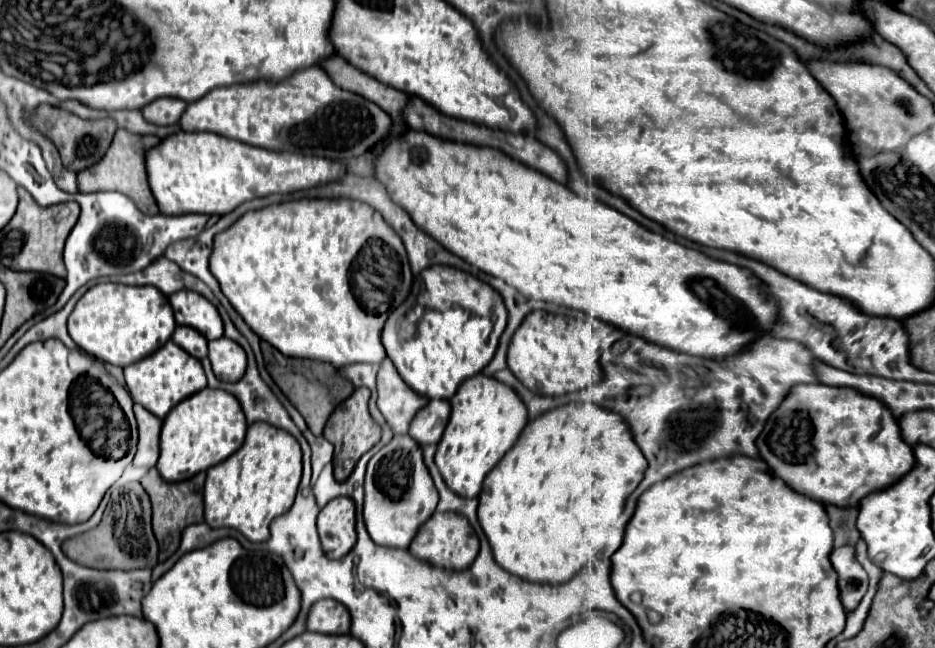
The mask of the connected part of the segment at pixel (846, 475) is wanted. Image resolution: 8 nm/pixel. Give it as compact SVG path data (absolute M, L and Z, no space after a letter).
M803 383L791 387L783 403L771 413L757 439L761 459L791 489L839 507L859 505L873 491L897 483L915 465L913 447L903 443L891 411L851 387Z

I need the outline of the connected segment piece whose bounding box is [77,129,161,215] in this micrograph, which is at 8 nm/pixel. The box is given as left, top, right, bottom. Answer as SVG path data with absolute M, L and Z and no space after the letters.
M119 129L111 141L111 147L107 149L107 155L103 155L103 159L99 163L95 163L95 167L87 167L87 171L77 173L79 191L83 191L83 193L119 191L119 193L127 195L139 207L139 211L143 211L145 215L157 215L159 209L151 195L149 183L147 183L147 173L145 173L145 151L155 147L159 141L161 139L155 135L135 135L125 129Z

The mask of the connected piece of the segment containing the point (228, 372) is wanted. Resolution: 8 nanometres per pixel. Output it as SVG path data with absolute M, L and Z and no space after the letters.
M227 337L209 341L209 359L211 359L211 367L217 379L235 383L245 375L247 355L241 349L241 345L237 345L235 341Z

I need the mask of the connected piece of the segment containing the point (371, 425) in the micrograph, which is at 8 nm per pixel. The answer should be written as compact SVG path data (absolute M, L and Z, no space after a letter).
M357 387L353 391L353 395L349 399L345 399L327 419L325 429L323 429L323 437L333 443L335 447L335 455L333 455L333 467L335 467L335 479L337 481L345 481L351 471L355 469L355 463L359 461L359 457L363 453L367 453L379 439L381 439L381 427L371 419L369 409L369 389L367 387Z

